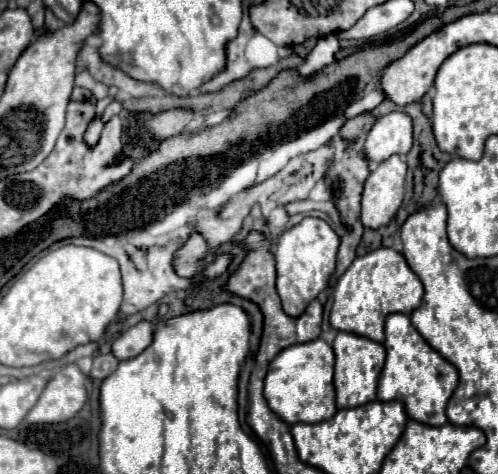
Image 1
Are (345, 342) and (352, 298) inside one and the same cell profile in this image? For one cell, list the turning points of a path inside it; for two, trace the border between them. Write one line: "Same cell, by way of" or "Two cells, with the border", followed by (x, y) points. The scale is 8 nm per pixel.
Two cells, with the border (335, 333), (337, 331), (351, 332), (352, 334), (358, 334), (358, 336), (370, 338), (374, 342), (383, 343)

